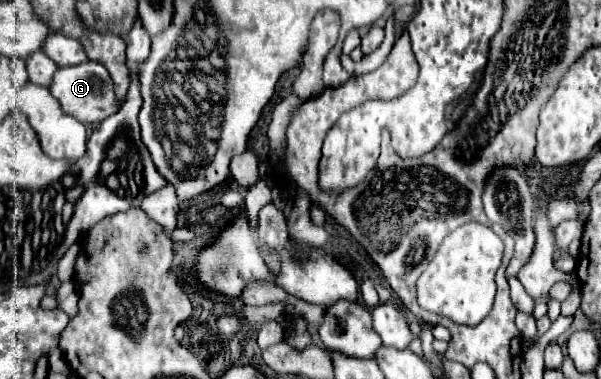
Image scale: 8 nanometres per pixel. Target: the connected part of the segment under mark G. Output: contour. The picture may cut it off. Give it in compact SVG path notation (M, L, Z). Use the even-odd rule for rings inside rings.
M94 60L82 62L78 66L60 68L54 74L50 92L60 100L62 110L70 116L76 116L82 124L98 124L106 116L112 116L114 112L118 112L120 108L120 102L116 100L116 92L114 92L114 82L110 80L108 70Z

